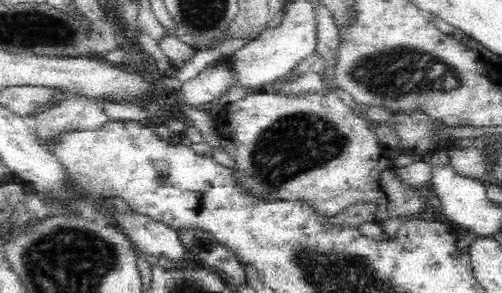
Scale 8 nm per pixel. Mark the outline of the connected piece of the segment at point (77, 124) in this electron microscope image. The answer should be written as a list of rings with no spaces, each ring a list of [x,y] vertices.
[[[69,94],[65,100],[61,101],[56,107],[44,111],[35,116],[36,133],[45,140],[51,139],[58,133],[66,131],[97,130],[109,119],[107,117],[106,106],[99,100],[87,98],[82,94]]]

